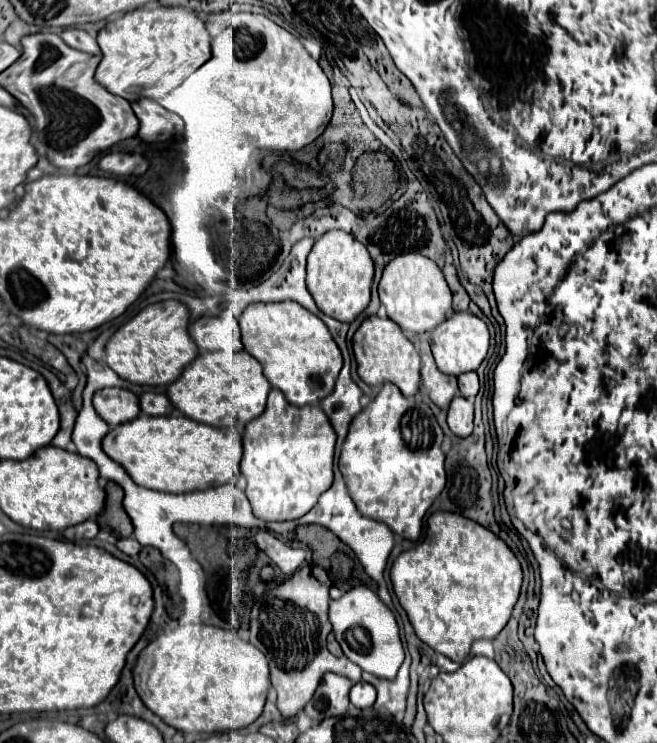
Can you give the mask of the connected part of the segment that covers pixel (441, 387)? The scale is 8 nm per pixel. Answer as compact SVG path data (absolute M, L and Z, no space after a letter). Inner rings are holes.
M428 341L420 343L420 357L422 357L422 385L428 389L428 397L440 407L448 409L452 397L458 393L456 377L454 375L444 375L436 369L436 363L430 353Z

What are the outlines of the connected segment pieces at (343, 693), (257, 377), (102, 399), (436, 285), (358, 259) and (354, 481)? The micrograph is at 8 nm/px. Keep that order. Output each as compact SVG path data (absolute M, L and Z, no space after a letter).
M326 673L320 681L316 693L304 707L304 713L312 721L322 721L326 717L344 715L348 711L348 693L352 689L352 679L338 675L338 673Z
M206 351L200 353L200 357L196 357L168 387L168 399L192 421L212 427L234 427L238 421L246 425L264 411L268 391L270 383L266 381L260 363L250 353Z
M116 387L96 391L94 409L110 427L132 421L134 417L140 415L138 397L128 389L116 389Z
M404 253L400 257L394 257L384 267L378 293L380 293L380 303L386 307L388 317L396 321L404 331L412 333L432 331L446 319L446 313L452 307L452 293L448 289L442 271L432 259L420 253Z
M328 231L316 239L308 255L308 277L306 285L316 301L318 309L342 323L352 323L370 301L370 285L374 277L374 263L368 249L360 245L352 235L344 231Z
M386 383L380 393L370 401L370 405L352 419L340 453L338 467L344 475L348 493L356 503L356 509L364 517L388 525L394 533L402 535L404 539L416 541L422 531L424 513L446 485L442 439L444 433L436 423L436 417L430 407L422 401L418 403L414 397L404 397L400 389L396 389L396 385Z

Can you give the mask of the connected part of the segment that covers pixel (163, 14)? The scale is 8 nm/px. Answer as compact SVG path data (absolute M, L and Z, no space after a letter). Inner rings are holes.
M158 7L158 9L136 9L120 15L104 29L98 31L98 45L102 51L102 61L96 69L94 79L110 93L136 101L138 97L160 99L178 87L194 69L210 59L210 35L204 21L186 7Z

